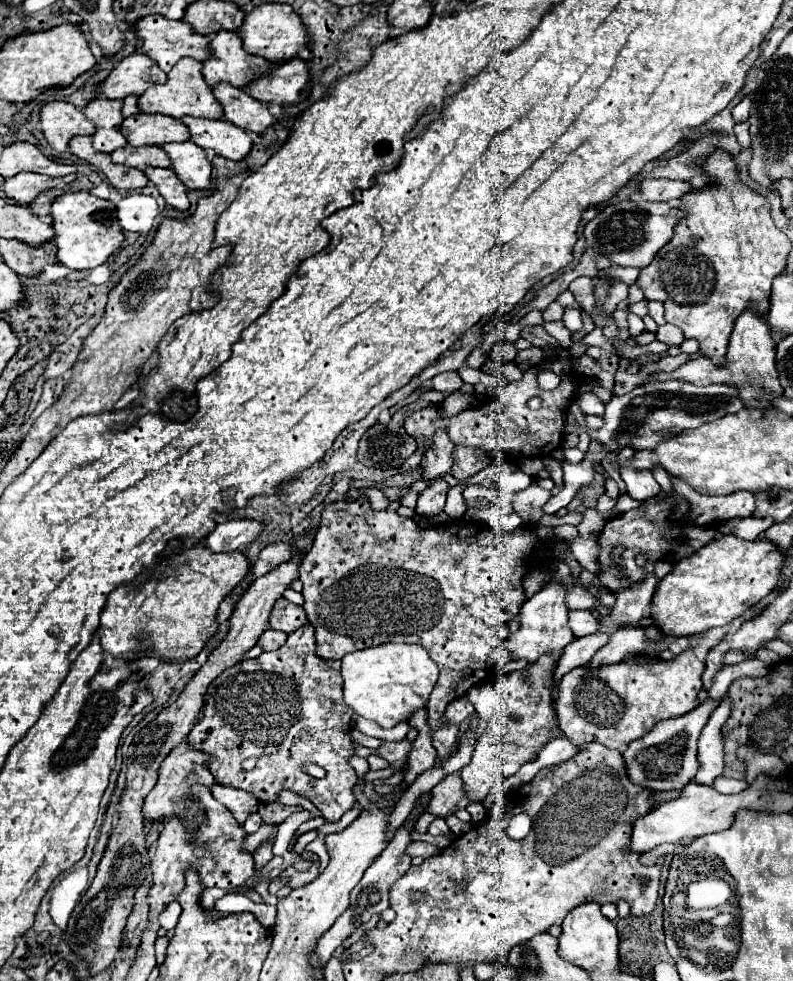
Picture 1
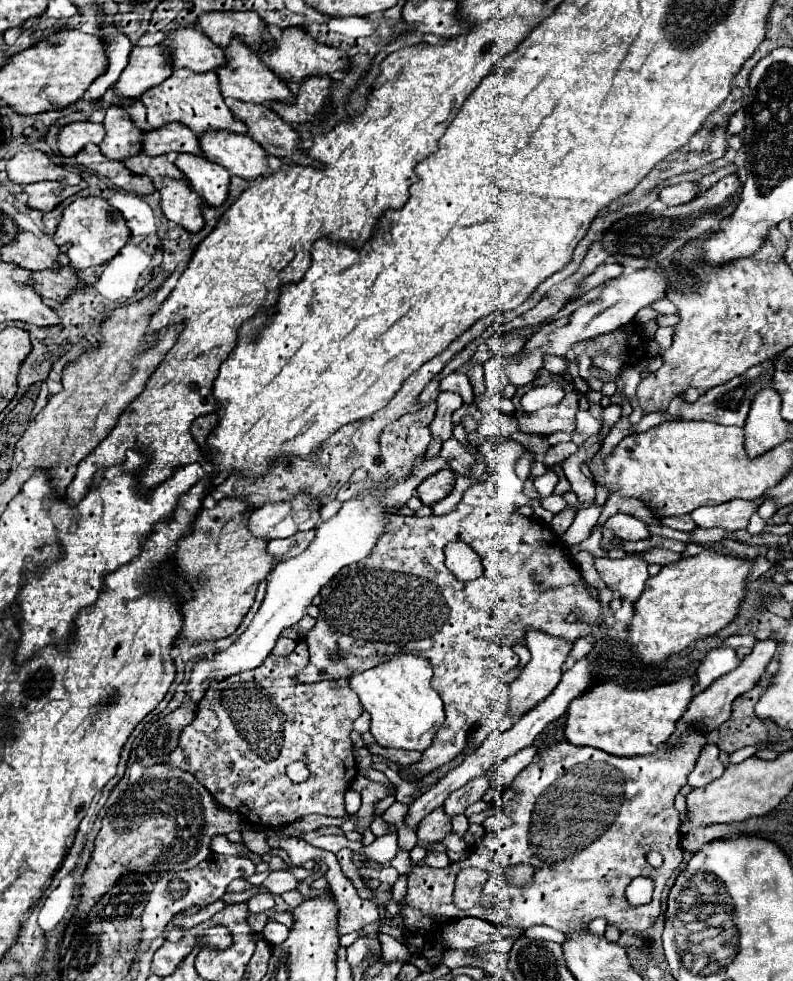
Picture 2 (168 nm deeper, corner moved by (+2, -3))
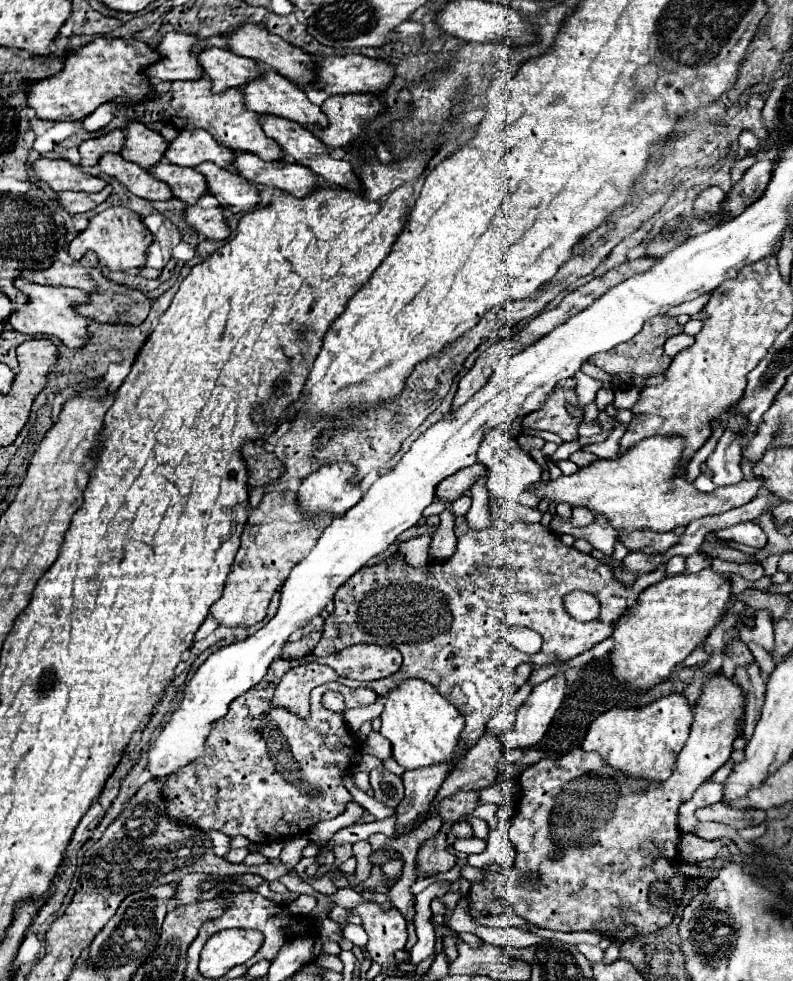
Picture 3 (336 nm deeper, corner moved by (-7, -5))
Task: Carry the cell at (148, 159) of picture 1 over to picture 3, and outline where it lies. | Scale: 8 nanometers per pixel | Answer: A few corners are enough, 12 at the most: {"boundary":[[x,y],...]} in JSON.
{"boundary":[[158,162],[148,174],[172,188],[186,204],[206,192],[194,168]]}

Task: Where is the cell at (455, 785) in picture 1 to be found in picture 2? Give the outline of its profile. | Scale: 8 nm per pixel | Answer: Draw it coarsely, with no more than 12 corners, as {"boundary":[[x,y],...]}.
{"boundary":[[435,808],[417,826],[417,844],[443,842],[451,832],[451,818]]}

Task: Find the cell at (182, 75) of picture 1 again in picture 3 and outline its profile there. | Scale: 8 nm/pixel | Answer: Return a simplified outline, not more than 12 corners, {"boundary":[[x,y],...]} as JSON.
{"boundary":[[172,82],[164,120],[230,150],[284,158],[240,88]]}

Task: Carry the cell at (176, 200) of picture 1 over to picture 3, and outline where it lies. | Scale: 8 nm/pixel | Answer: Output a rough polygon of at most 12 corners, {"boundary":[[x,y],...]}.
{"boundary":[[186,206],[182,216],[196,234],[230,234],[222,206]]}

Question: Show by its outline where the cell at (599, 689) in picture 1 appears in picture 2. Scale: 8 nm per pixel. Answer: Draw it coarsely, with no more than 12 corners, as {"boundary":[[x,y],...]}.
{"boundary":[[607,682],[571,702],[565,736],[621,758],[653,754],[693,696]]}

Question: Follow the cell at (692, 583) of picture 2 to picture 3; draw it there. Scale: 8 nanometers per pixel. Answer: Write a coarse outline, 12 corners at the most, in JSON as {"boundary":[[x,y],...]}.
{"boundary":[[712,568],[648,586],[612,632],[612,672],[666,680],[724,618]]}

